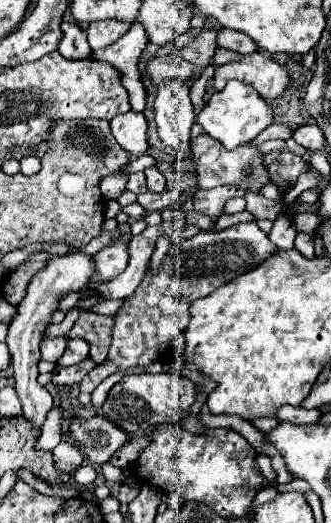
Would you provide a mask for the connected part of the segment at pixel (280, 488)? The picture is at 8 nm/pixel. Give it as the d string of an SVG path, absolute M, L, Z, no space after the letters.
M297 478L293 479L290 483L287 484L278 484L276 488L279 493L286 493L290 491L305 493L307 491L313 491L311 486L306 481Z

